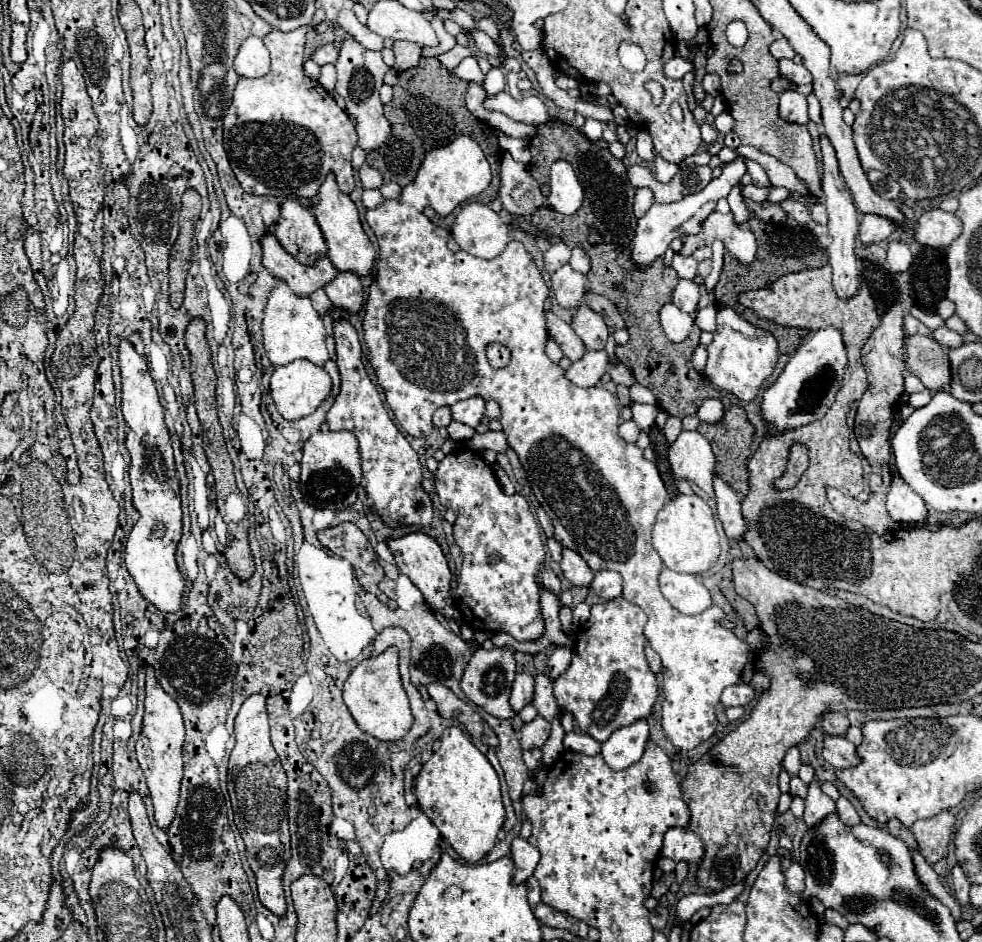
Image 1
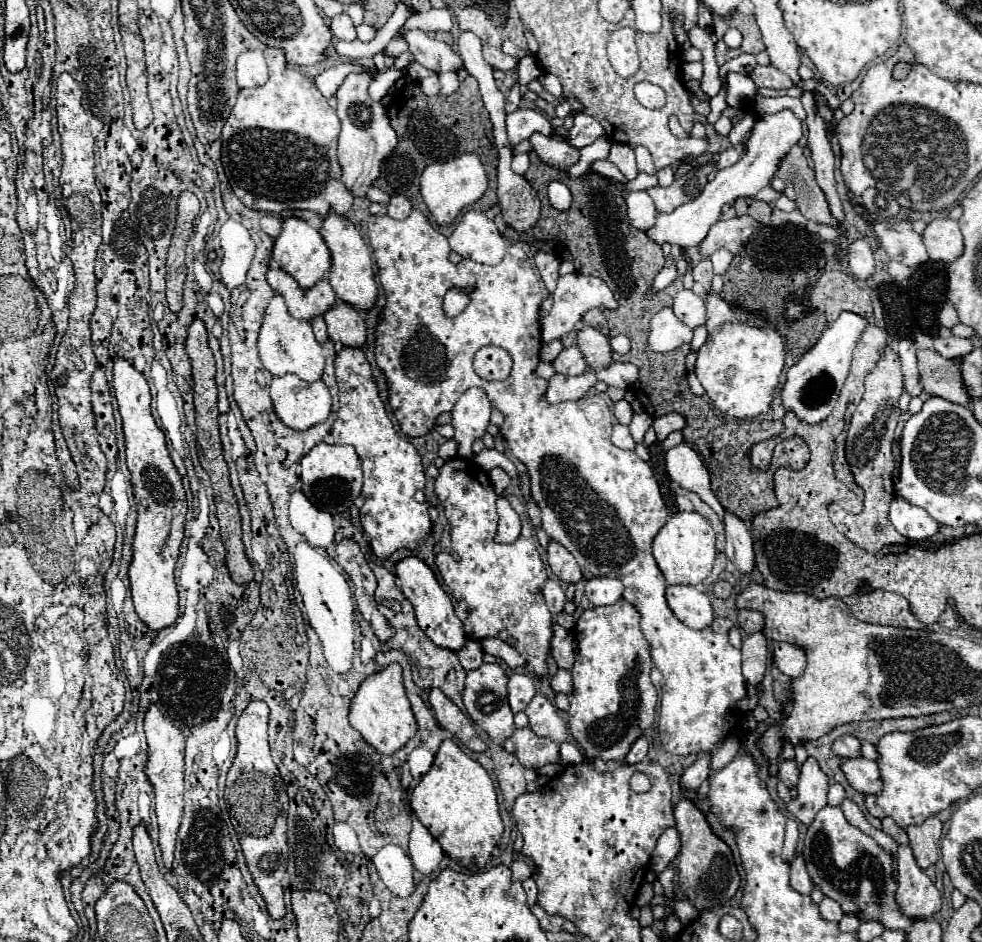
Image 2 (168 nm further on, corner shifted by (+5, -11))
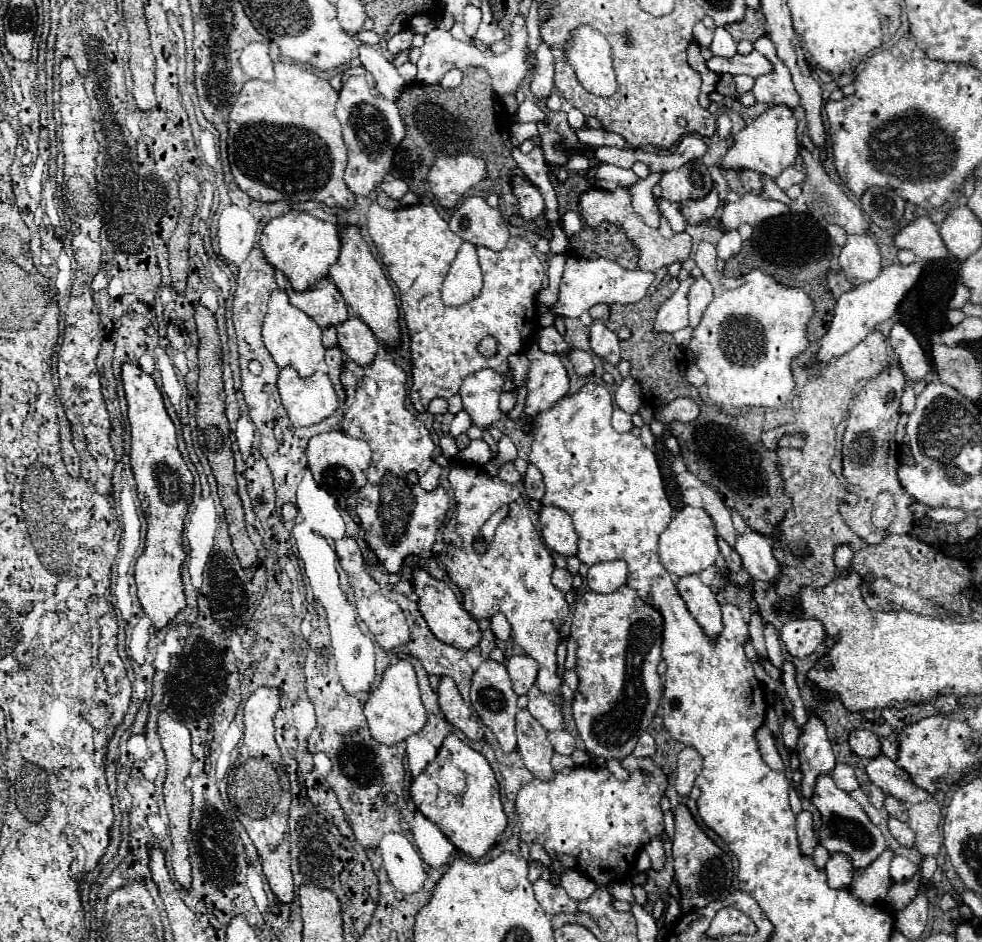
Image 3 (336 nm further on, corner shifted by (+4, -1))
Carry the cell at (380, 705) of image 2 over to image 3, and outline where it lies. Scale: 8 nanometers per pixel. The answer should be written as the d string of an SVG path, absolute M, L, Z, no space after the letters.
M401 659L385 669L381 685L371 691L365 703L365 717L369 721L371 737L383 745L397 745L425 727L427 719L425 719L425 707L419 697L417 675L407 659Z

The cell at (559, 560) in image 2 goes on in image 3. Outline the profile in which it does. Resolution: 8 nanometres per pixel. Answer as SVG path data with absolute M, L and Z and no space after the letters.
M541 505L541 535L545 543L559 555L577 555L577 533L567 511L555 505Z

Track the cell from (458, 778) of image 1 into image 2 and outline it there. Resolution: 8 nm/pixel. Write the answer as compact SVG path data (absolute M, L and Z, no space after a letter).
M452 739L442 741L430 771L410 793L410 807L418 821L434 833L450 859L470 861L482 869L502 837L502 819L498 813L496 791L486 769L470 759Z

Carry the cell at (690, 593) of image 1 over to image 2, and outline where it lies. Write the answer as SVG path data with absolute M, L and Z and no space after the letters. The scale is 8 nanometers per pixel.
M668 585L666 587L668 607L686 627L704 629L712 623L712 605L708 597L692 585Z

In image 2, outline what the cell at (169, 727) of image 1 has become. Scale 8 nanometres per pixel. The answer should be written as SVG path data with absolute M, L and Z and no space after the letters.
M150 705L146 719L144 719L144 733L146 733L146 741L148 741L148 761L144 767L144 773L148 777L148 781L154 787L154 795L156 795L156 817L158 817L158 843L162 849L162 861L166 865L166 869L172 867L174 861L174 841L176 841L176 833L180 827L180 819L182 819L182 791L184 791L184 735L170 725L170 721L166 721L166 717L162 717L162 711L156 705Z

